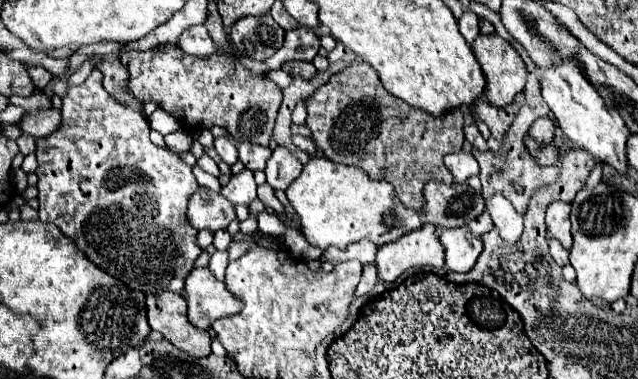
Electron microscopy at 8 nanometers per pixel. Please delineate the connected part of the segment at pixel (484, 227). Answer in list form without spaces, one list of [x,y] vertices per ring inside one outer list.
[[[484,211],[478,219],[472,219],[472,221],[468,223],[468,227],[472,229],[472,233],[474,233],[476,237],[482,237],[482,235],[484,235],[484,233],[488,233],[494,225],[492,225],[490,213],[488,213],[488,211]]]

